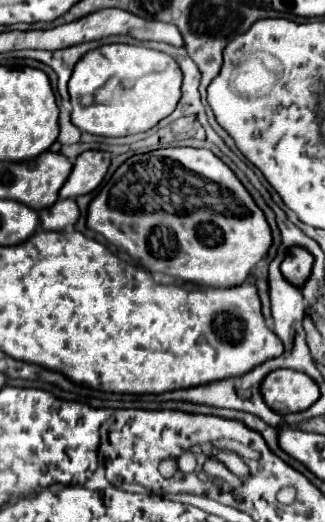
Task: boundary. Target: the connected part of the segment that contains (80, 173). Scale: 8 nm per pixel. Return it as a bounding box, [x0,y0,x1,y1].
[60,150,110,198]

